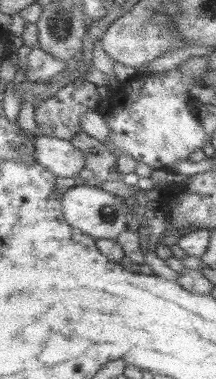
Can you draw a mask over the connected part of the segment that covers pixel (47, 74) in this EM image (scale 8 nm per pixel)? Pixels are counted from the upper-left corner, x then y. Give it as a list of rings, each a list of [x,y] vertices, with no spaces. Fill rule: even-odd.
[[[34,45],[29,54],[25,57],[25,80],[29,83],[43,83],[51,81],[55,75],[65,70],[67,63],[59,61],[54,55],[47,53],[39,45]]]

